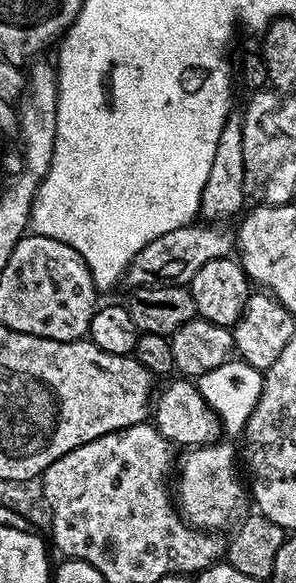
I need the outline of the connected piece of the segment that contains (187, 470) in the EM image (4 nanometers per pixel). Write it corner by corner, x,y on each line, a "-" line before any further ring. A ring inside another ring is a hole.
225,441
207,443
183,455
186,456
181,456
176,467
176,506
182,518
199,531
218,533
223,530
221,527
229,528
243,514
242,491
244,495
244,483
238,480
238,467
234,464
233,445

